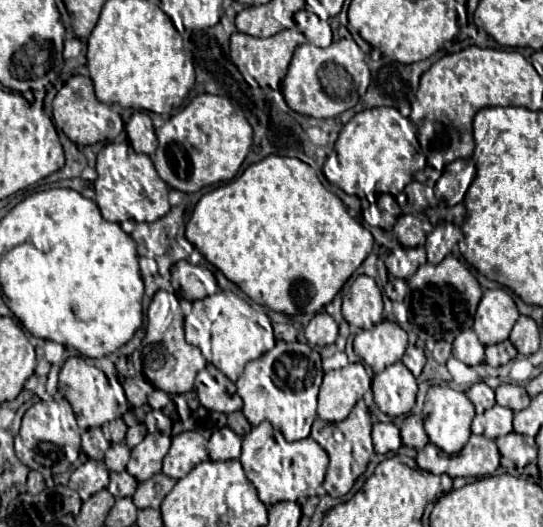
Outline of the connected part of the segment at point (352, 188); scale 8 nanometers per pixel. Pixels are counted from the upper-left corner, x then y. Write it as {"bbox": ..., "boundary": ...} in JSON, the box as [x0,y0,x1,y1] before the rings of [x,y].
{"bbox":[323,107,427,203],"boundary":[[[375,107],[357,113],[339,133],[333,152],[326,159],[323,173],[329,183],[349,195],[367,198],[374,203],[381,193],[399,195],[413,175],[427,166],[418,134],[412,121],[393,107]]]}

